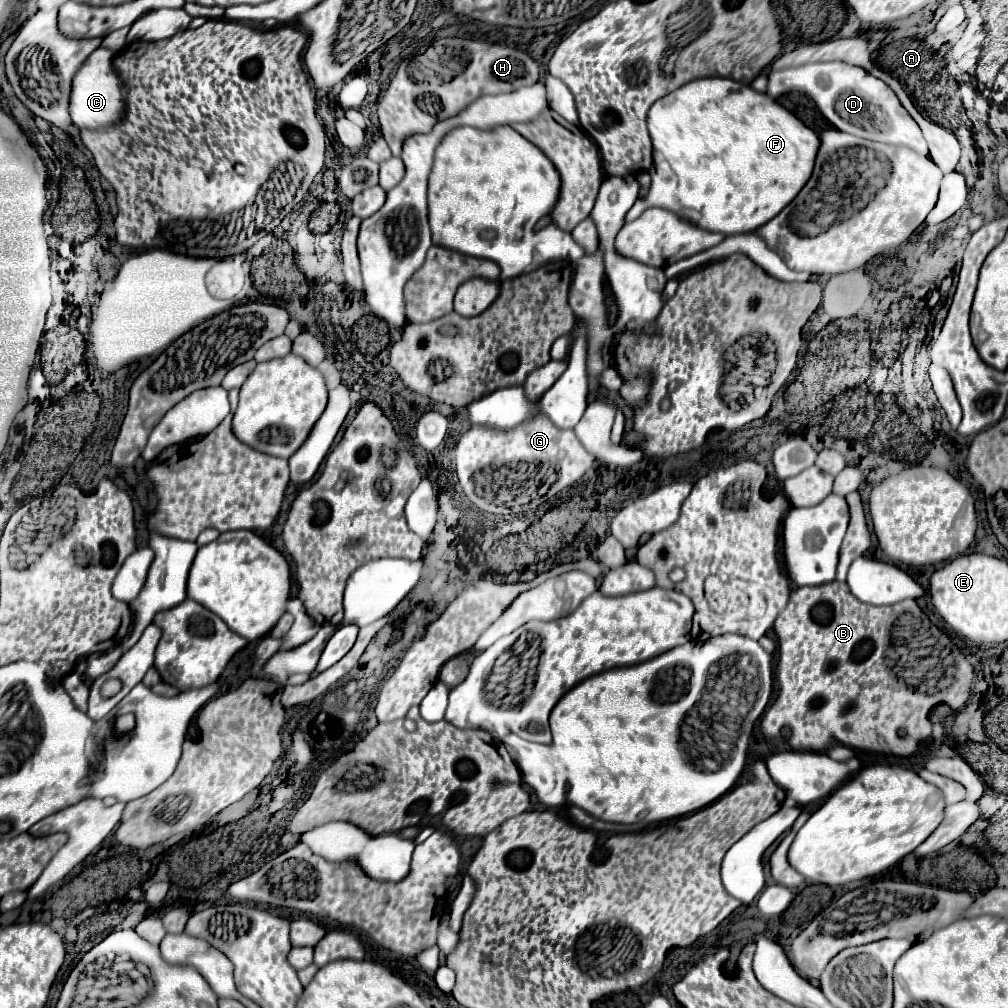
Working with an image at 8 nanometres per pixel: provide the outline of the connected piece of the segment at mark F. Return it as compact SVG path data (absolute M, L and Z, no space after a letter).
M727 77L695 79L695 81L687 83L687 85L681 85L677 91L671 91L669 95L661 97L659 101L655 101L651 105L651 109L647 113L647 127L649 127L649 135L651 135L651 141L653 141L653 167L649 169L649 173L651 173L651 189L649 189L649 195L645 199L637 201L631 207L625 221L637 219L647 207L663 207L663 209L669 209L669 211L695 209L695 211L701 213L699 227L703 227L707 231L715 231L715 233L723 233L723 235L737 235L737 233L755 231L757 227L765 225L775 215L779 215L781 209L803 189L803 185L809 181L809 177L813 173L815 157L817 157L817 151L819 151L819 135L813 129L809 129L805 123L801 123L793 113L789 113L785 107L781 107L769 95L757 93L749 85L741 85L739 81L733 81L733 79L727 79Z

